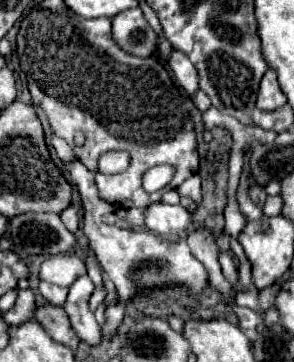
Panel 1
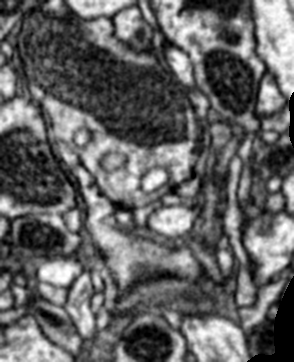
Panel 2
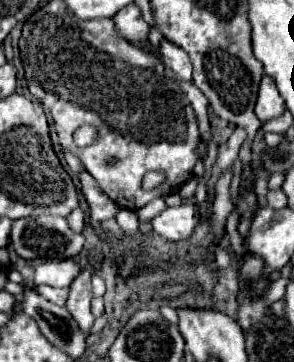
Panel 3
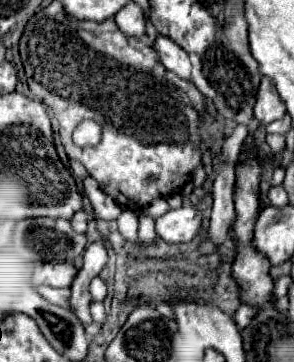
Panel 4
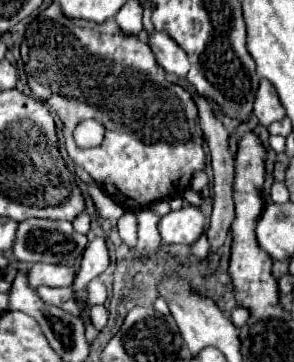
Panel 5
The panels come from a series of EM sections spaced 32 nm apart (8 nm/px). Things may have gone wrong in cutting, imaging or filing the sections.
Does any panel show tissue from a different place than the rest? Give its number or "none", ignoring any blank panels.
none

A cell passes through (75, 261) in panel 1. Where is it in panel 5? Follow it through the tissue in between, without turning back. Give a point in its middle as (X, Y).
(53, 276)

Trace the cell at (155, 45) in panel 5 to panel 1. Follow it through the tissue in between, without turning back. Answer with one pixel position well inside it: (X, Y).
(187, 76)

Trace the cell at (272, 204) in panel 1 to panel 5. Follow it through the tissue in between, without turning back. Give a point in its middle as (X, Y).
(280, 195)

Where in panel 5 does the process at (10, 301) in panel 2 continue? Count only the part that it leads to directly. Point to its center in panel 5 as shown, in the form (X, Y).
(0, 301)

